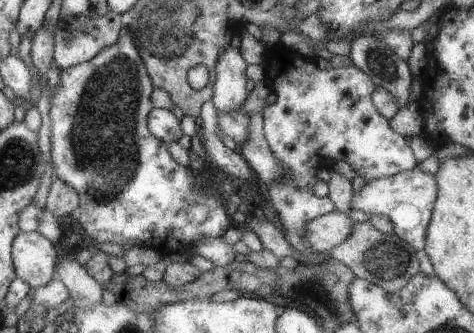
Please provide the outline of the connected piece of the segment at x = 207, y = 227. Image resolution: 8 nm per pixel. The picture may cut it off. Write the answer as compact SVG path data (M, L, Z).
M123 27L117 41L100 49L88 62L81 62L74 66L60 69L60 84L54 91L54 96L50 99L48 116L51 121L50 131L50 159L53 167L54 178L70 185L78 193L78 211L74 217L88 235L95 240L96 245L101 243L117 243L124 247L125 244L139 245L140 250L151 250L154 255L163 256L175 253L189 254L191 244L204 237L221 236L229 225L235 225L235 221L230 221L230 216L225 213L221 206L219 195L212 190L202 188L199 173L190 168L181 167L166 150L166 143L153 137L147 129L147 114L152 108L149 102L149 94L153 89L153 84L146 72L139 50L132 39L132 35Z

